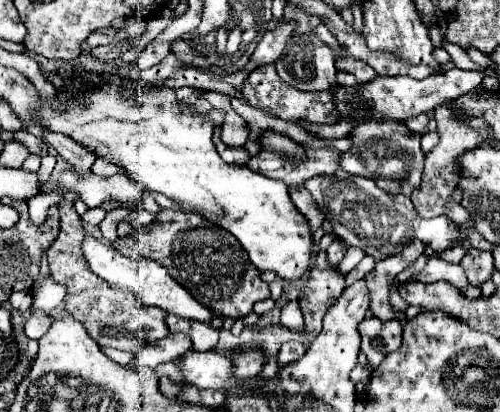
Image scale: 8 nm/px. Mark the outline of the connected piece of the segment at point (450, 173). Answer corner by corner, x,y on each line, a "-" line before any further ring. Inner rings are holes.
438,106
434,110
434,118
438,122
438,134
440,134
440,142
438,146
426,156
426,164
424,164
424,176
422,176
422,182
418,186
418,190
410,196
416,212
422,216
422,218
432,218
436,216
436,212
440,212
440,208
444,204
448,204
448,196
452,194
456,182
458,182
458,176
460,176
460,168
458,168
458,162
456,158
464,152
464,150
470,150
472,146
478,146
482,140
484,140
484,134
474,134
472,130
468,130
468,126
464,124
458,124
452,120
452,110
448,106

